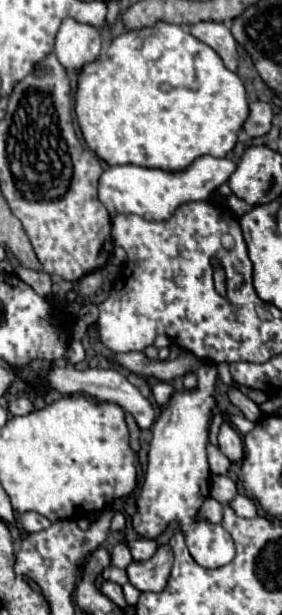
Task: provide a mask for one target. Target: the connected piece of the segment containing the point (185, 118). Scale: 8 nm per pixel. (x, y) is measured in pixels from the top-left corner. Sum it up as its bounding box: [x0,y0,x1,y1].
[74,23,248,171]

